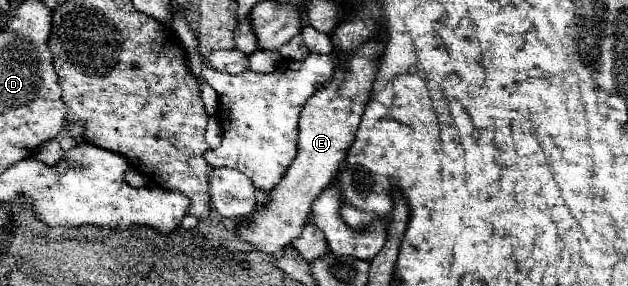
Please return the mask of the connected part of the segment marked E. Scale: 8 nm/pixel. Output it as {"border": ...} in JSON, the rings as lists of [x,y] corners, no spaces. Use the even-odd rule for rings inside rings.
{"border":[[[374,38],[366,46],[358,48],[358,52],[350,60],[350,68],[342,68],[340,60],[334,58],[336,72],[330,84],[324,90],[318,90],[310,96],[300,114],[300,142],[298,154],[290,164],[288,172],[280,180],[280,184],[268,192],[266,204],[254,208],[254,214],[242,218],[236,224],[236,236],[242,242],[248,242],[256,250],[276,254],[284,246],[292,244],[294,238],[302,232],[302,226],[308,222],[310,206],[318,198],[318,194],[332,184],[336,174],[340,172],[348,148],[356,138],[358,122],[364,112],[364,106],[370,98],[378,56],[382,52],[384,40]]]}

